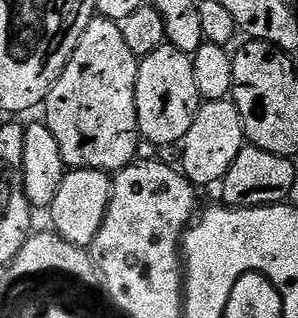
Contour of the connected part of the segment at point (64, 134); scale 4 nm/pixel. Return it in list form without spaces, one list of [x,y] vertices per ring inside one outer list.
[[[94,17],[75,53],[55,81],[43,104],[43,122],[59,141],[66,168],[82,171],[122,171],[138,158],[135,81],[138,56],[127,47],[120,22]]]

